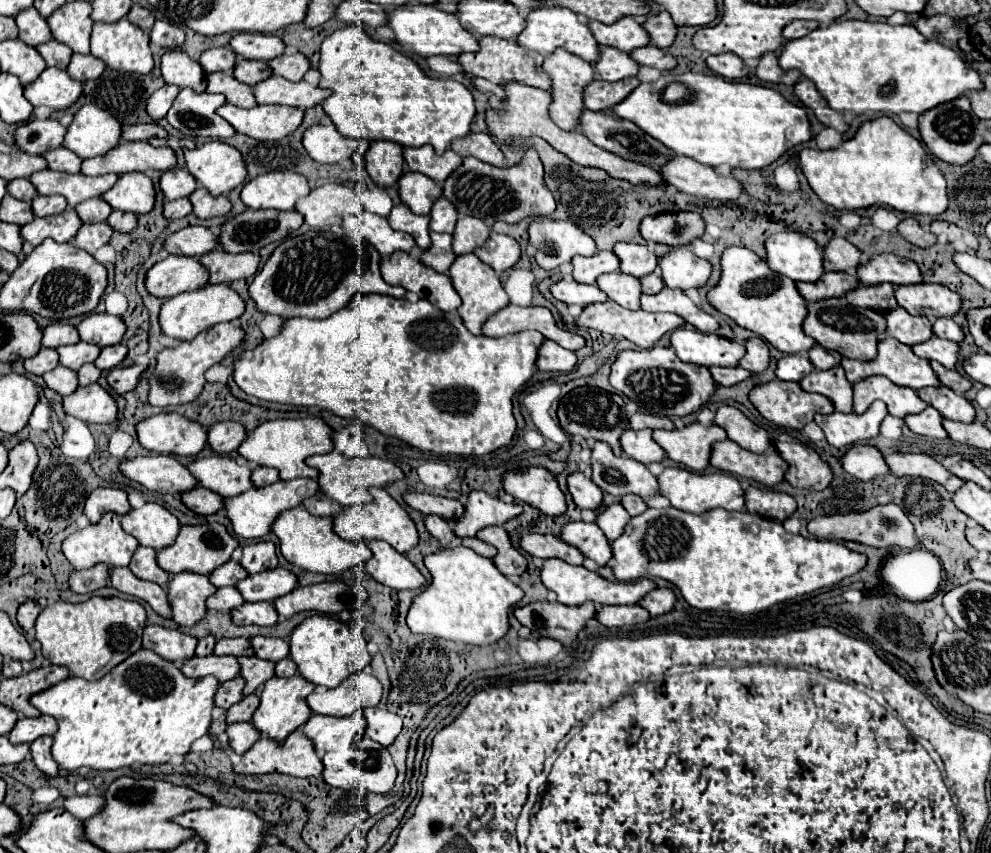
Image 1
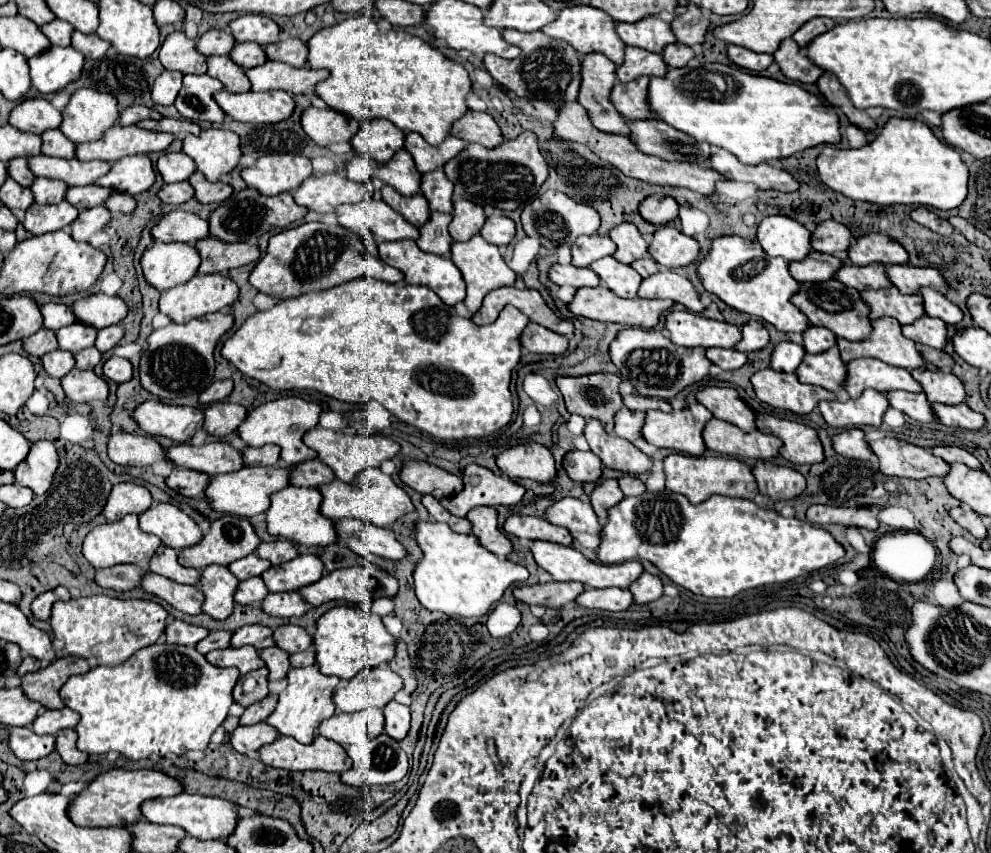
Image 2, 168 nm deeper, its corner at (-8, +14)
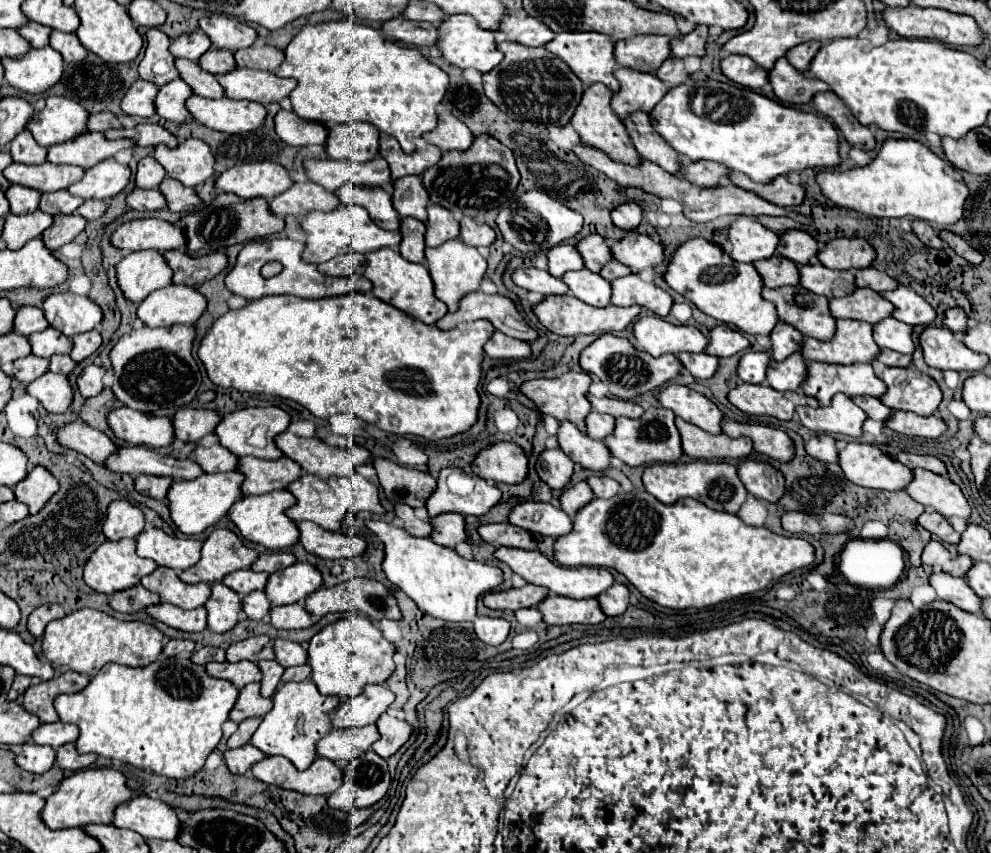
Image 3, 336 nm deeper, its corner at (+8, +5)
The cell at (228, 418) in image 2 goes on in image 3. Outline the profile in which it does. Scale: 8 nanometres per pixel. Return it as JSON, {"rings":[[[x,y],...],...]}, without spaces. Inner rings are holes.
{"rings":[[[182,407],[172,417],[174,437],[184,443],[198,443],[204,435],[212,433],[216,425],[220,423],[220,417],[216,411],[210,409],[192,409]]]}

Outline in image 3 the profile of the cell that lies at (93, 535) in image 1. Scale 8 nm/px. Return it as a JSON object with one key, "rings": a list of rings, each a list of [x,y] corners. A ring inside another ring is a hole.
{"rings":[[[122,539],[120,543],[106,541],[88,559],[88,563],[84,567],[84,581],[86,581],[86,585],[90,585],[98,593],[114,595],[116,591],[136,587],[140,583],[140,579],[150,575],[156,567],[158,565],[152,563],[152,559],[140,559],[136,555],[136,541],[134,539]]]}

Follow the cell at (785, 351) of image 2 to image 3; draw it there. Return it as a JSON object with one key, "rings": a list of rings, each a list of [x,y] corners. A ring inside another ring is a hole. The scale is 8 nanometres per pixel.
{"rings":[[[746,353],[742,355],[736,373],[744,383],[764,383],[768,363],[770,357],[766,353]]]}

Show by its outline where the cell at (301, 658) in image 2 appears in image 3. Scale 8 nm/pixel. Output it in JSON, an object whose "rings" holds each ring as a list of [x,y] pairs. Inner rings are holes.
{"rings":[[[298,665],[298,667],[288,667],[284,671],[284,679],[282,683],[288,683],[288,681],[306,681],[310,677],[310,665]]]}

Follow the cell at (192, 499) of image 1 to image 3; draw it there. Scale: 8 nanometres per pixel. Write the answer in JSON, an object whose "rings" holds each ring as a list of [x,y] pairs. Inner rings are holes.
{"rings":[[[138,475],[134,477],[134,487],[142,495],[150,495],[154,499],[164,499],[168,483],[172,483],[170,477],[156,477],[156,475]]]}

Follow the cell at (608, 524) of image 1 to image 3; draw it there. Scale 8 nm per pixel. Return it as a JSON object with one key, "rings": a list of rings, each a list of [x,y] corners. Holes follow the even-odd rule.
{"rings":[[[580,481],[580,483],[566,487],[560,497],[560,509],[572,517],[582,507],[582,503],[588,503],[588,499],[594,499],[590,491],[592,489],[588,487],[586,481]]]}

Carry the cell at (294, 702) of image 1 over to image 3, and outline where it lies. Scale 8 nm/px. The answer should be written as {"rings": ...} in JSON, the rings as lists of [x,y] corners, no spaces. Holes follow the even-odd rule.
{"rings":[[[308,679],[304,683],[284,683],[272,697],[274,707],[264,715],[252,745],[258,747],[264,755],[280,755],[292,761],[298,771],[308,769],[316,759],[316,743],[330,733],[334,727],[330,723],[330,713],[340,705],[338,697],[322,695],[316,685]]]}

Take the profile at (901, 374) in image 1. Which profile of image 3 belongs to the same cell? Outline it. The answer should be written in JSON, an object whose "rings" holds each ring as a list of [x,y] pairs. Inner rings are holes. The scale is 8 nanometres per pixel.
{"rings":[[[836,319],[836,333],[830,341],[818,341],[804,337],[802,357],[806,361],[824,361],[824,363],[870,363],[876,357],[876,347],[872,339],[872,325],[852,319]]]}

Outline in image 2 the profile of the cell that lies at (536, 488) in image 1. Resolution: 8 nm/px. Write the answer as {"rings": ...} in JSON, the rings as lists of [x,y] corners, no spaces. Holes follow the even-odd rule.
{"rings":[[[536,442],[504,450],[496,458],[496,464],[510,478],[528,478],[544,484],[556,480],[556,466],[552,452]]]}

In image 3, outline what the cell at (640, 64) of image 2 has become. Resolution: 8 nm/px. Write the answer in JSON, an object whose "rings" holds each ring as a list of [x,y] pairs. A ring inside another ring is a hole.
{"rings":[[[620,67],[616,71],[616,79],[620,81],[622,89],[612,97],[612,109],[622,121],[636,111],[650,113],[654,105],[670,91],[670,87],[652,73]]]}

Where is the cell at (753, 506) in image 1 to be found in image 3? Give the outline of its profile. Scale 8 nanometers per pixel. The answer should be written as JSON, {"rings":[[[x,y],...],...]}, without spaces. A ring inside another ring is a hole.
{"rings":[[[742,459],[738,463],[738,475],[744,481],[748,493],[758,499],[776,503],[784,495],[784,477],[770,463]]]}

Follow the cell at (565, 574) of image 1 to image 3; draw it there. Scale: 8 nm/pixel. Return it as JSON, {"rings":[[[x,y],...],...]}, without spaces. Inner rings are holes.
{"rings":[[[498,547],[494,551],[494,557],[502,563],[506,563],[514,573],[518,573],[520,577],[524,577],[528,583],[532,585],[542,585],[548,591],[556,593],[556,595],[564,595],[570,599],[586,599],[586,597],[596,597],[602,591],[606,591],[614,579],[606,569],[598,569],[598,567],[560,567],[554,561],[550,561],[548,557],[544,557],[540,551],[524,551],[524,549],[512,549],[512,547]]]}

